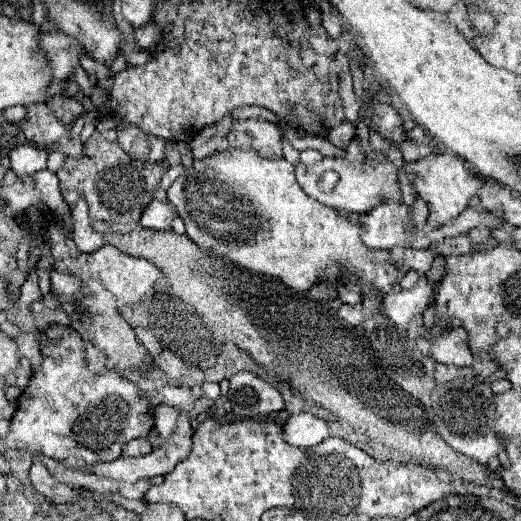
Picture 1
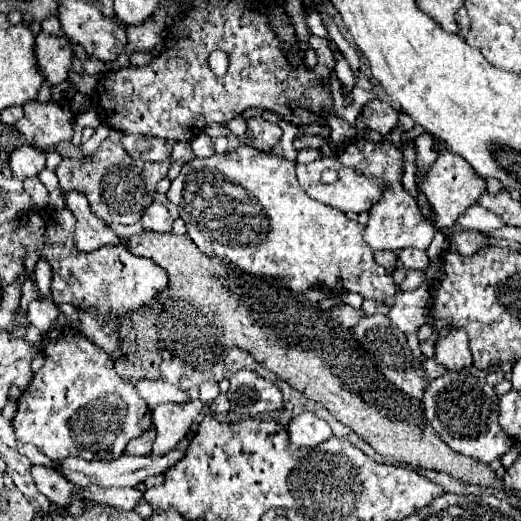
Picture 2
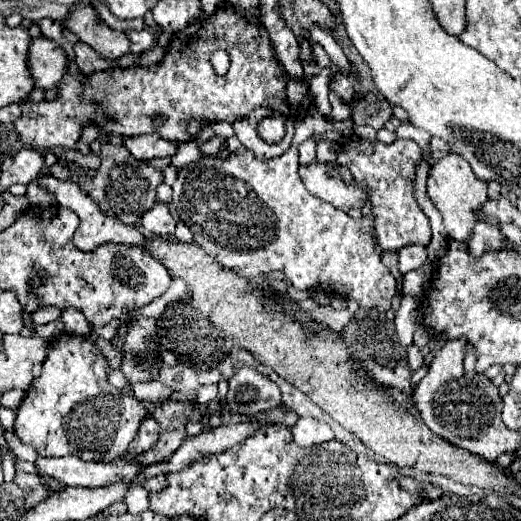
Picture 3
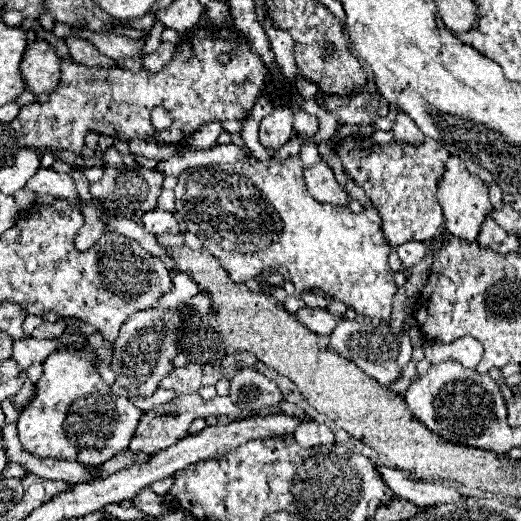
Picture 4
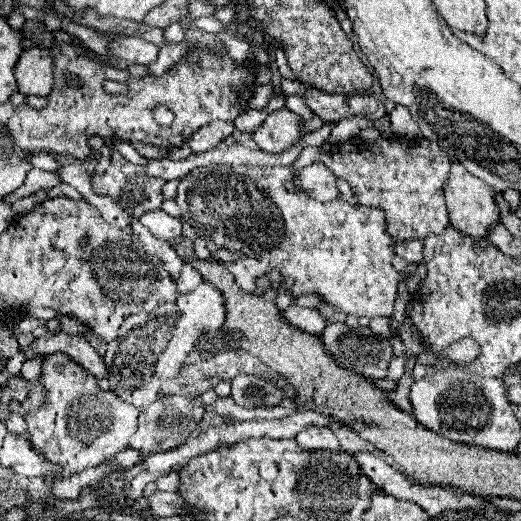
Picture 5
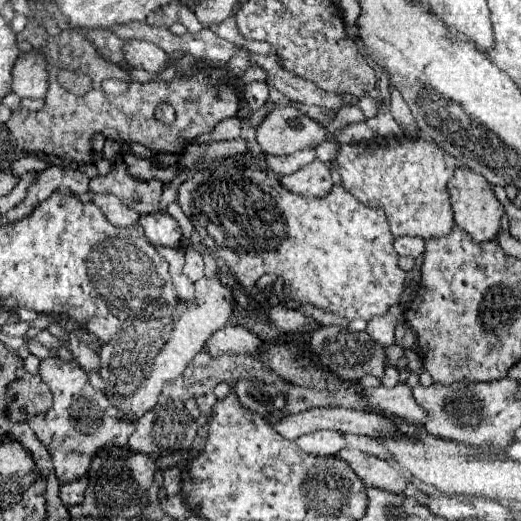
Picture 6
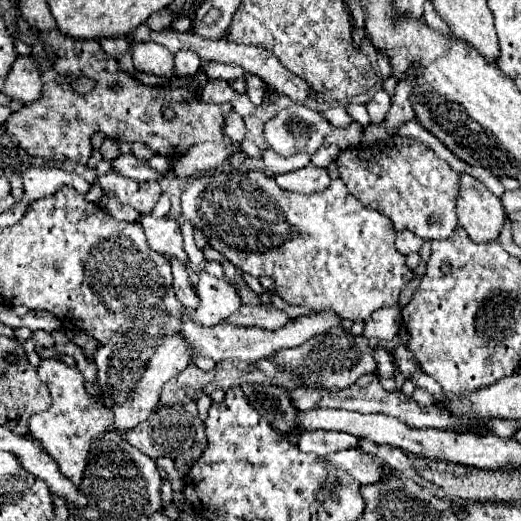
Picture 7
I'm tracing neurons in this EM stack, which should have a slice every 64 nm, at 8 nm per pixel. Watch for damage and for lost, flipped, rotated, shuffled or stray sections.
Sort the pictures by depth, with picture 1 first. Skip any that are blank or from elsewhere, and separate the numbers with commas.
1, 2, 3, 4, 5, 6, 7

